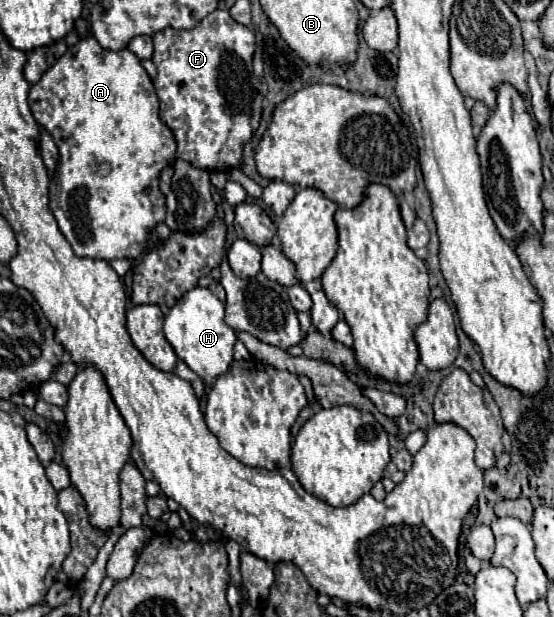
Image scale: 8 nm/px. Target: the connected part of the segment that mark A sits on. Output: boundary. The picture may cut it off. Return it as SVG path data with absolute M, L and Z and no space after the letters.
M91 36L79 40L75 46L71 46L57 62L55 66L51 66L37 84L33 84L31 88L31 94L29 94L29 106L31 106L31 112L37 120L37 124L47 130L53 138L53 142L57 144L59 148L59 166L57 166L57 172L53 176L53 184L50 185L50 202L51 208L63 236L67 238L67 242L73 246L75 254L77 256L89 256L89 258L103 258L107 262L111 260L117 260L117 258L131 258L131 256L141 256L143 254L143 246L147 242L147 236L149 236L149 230L157 224L157 222L163 222L166 217L166 205L165 196L159 189L159 174L165 166L173 164L175 162L175 138L173 138L173 132L161 122L159 118L159 98L153 90L153 82L151 78L147 76L147 72L143 70L141 66L141 60L135 58L135 54L131 54L131 50L119 50L119 52L111 52L111 50L105 50L97 44L97 40Z

